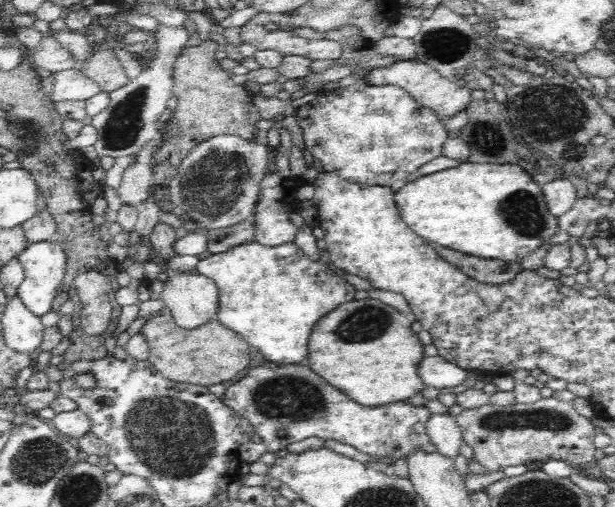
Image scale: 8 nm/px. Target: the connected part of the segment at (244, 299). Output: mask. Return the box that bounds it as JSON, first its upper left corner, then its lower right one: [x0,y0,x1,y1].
[197,241,356,365]

